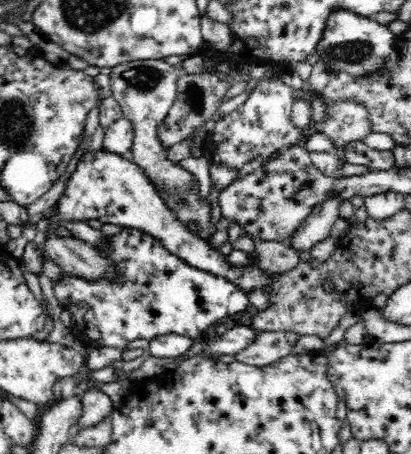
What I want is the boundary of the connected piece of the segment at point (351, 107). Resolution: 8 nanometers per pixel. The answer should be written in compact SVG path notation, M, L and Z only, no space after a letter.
M354 101L333 102L325 108L326 124L323 132L326 133L335 144L341 159L346 142L360 141L362 136L370 134L370 120L366 107Z

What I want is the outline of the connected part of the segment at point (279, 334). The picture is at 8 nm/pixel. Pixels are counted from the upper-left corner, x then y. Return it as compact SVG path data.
M284 331L258 332L256 340L234 356L236 362L249 366L266 367L276 364L282 358L292 356L293 346L288 344Z

